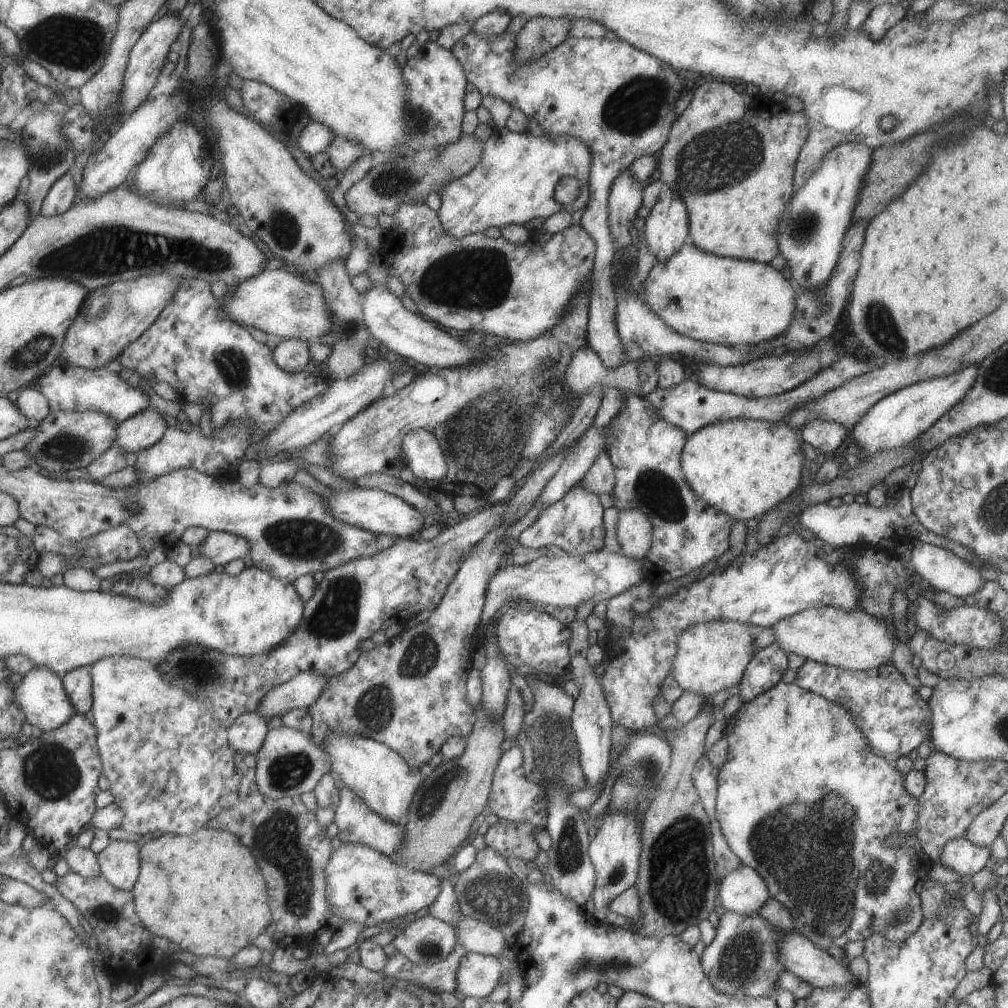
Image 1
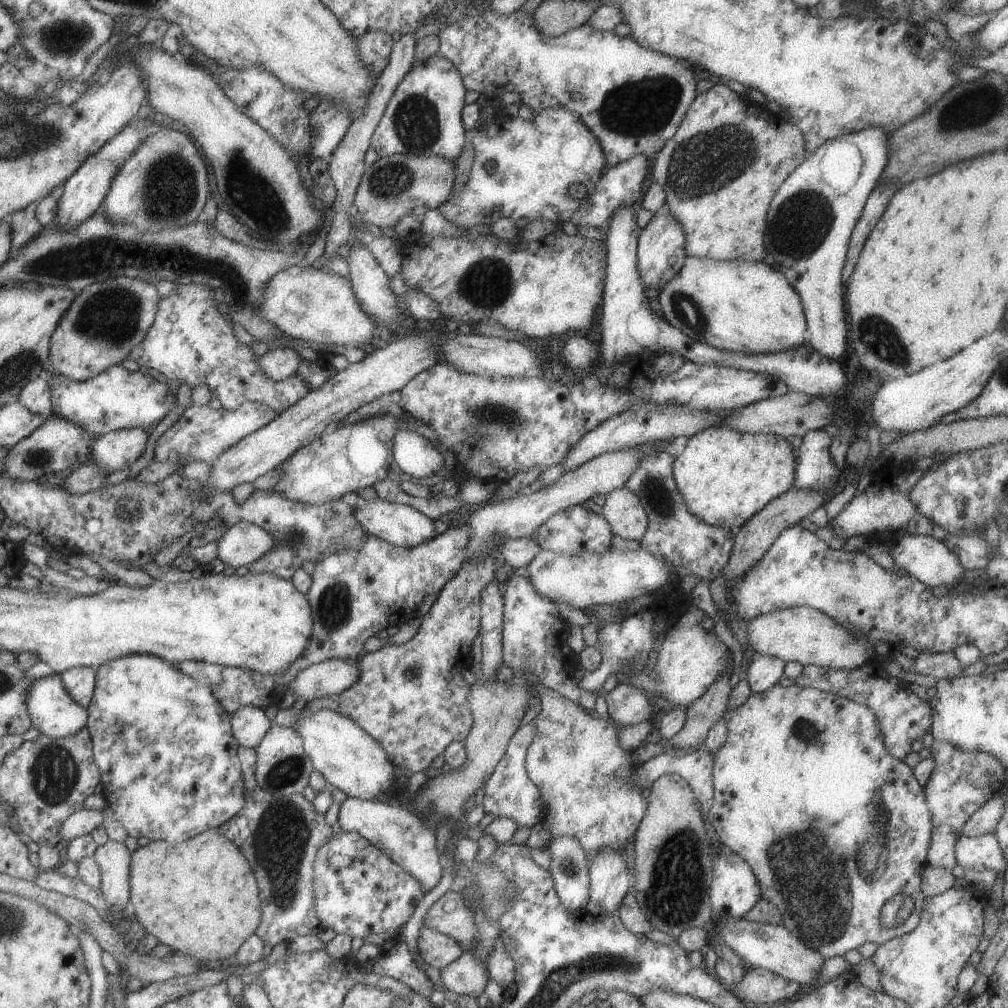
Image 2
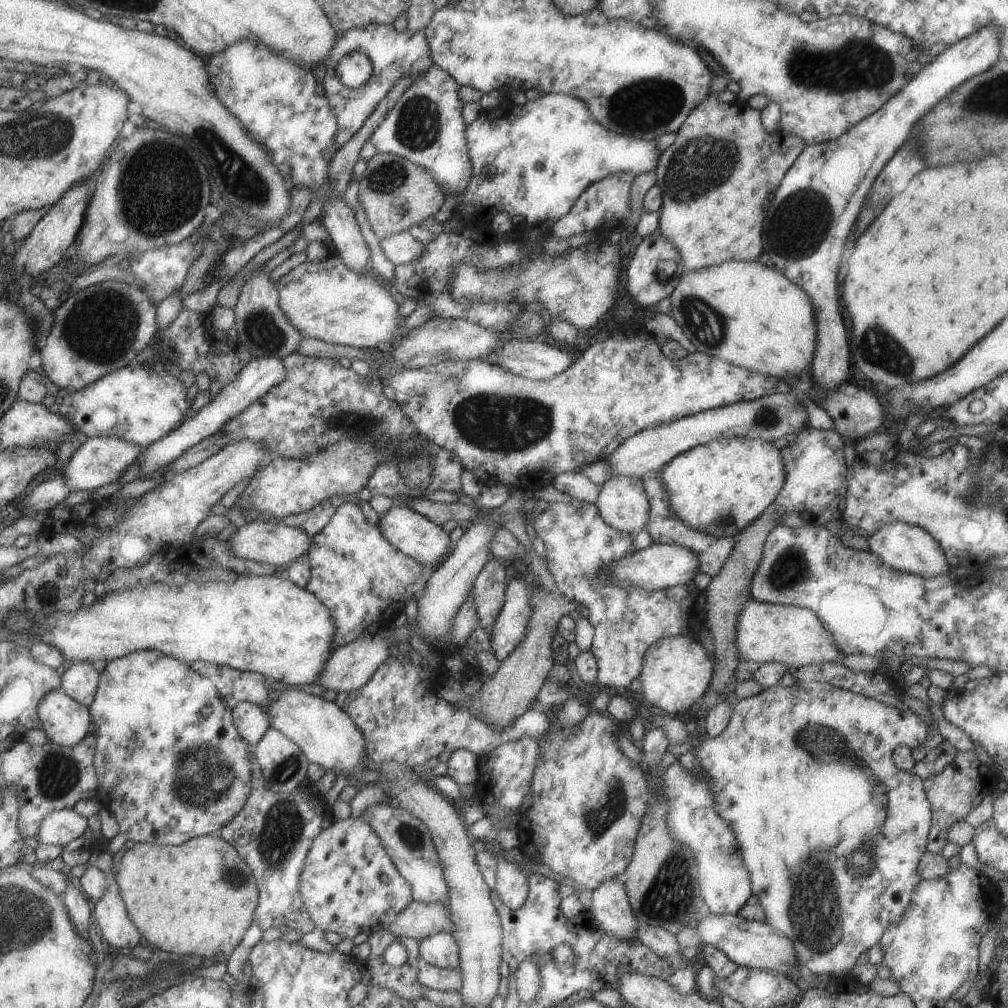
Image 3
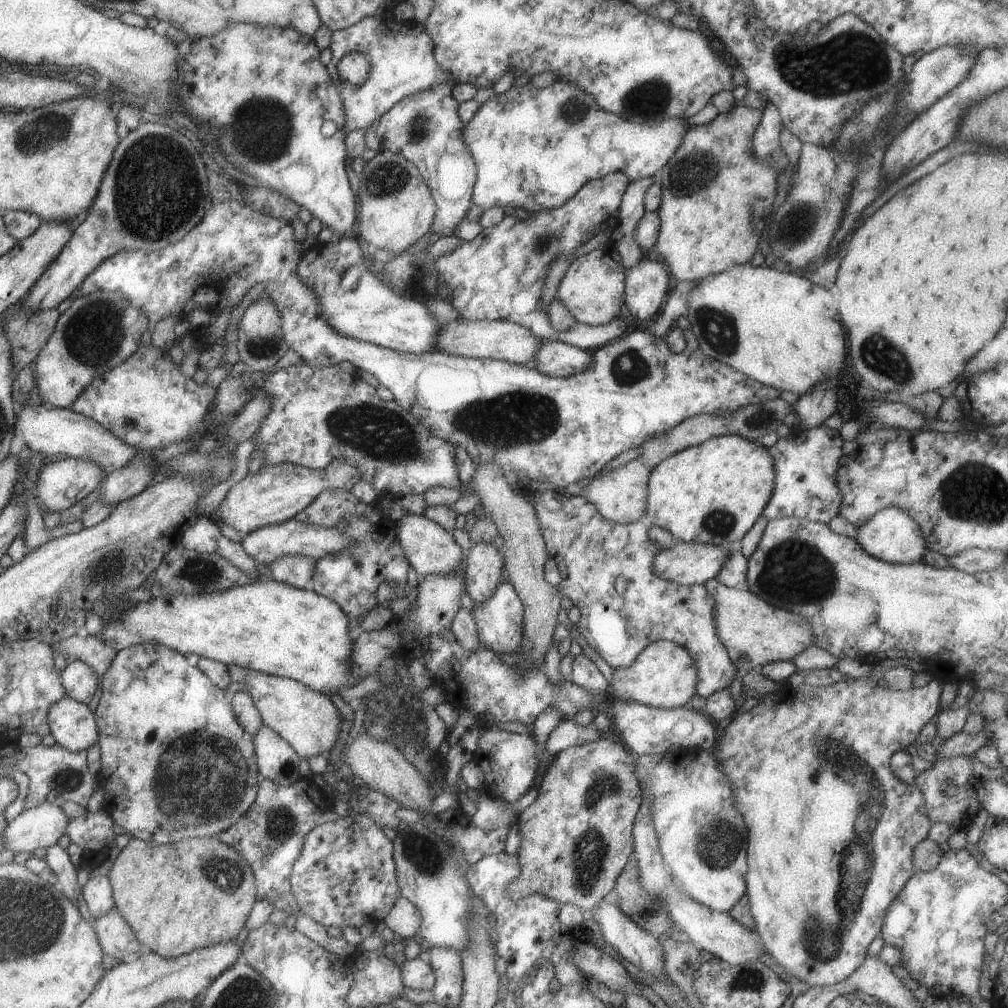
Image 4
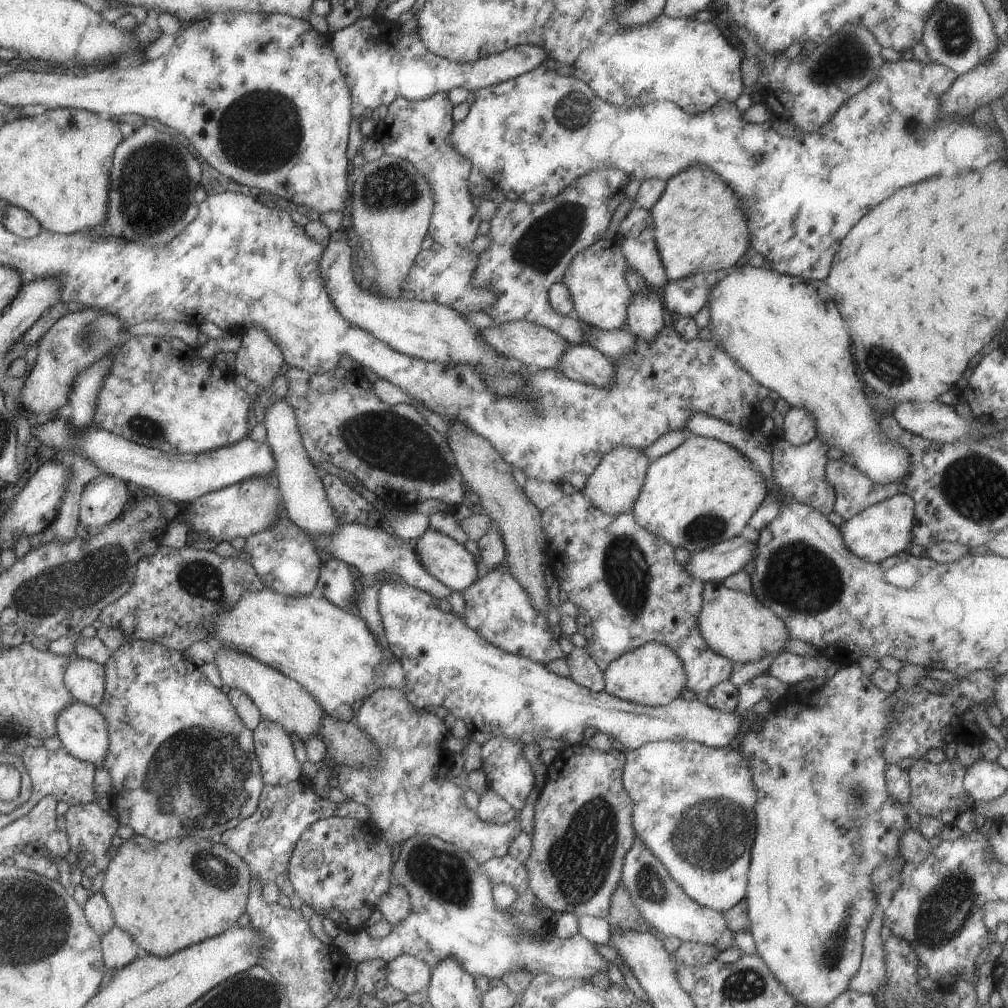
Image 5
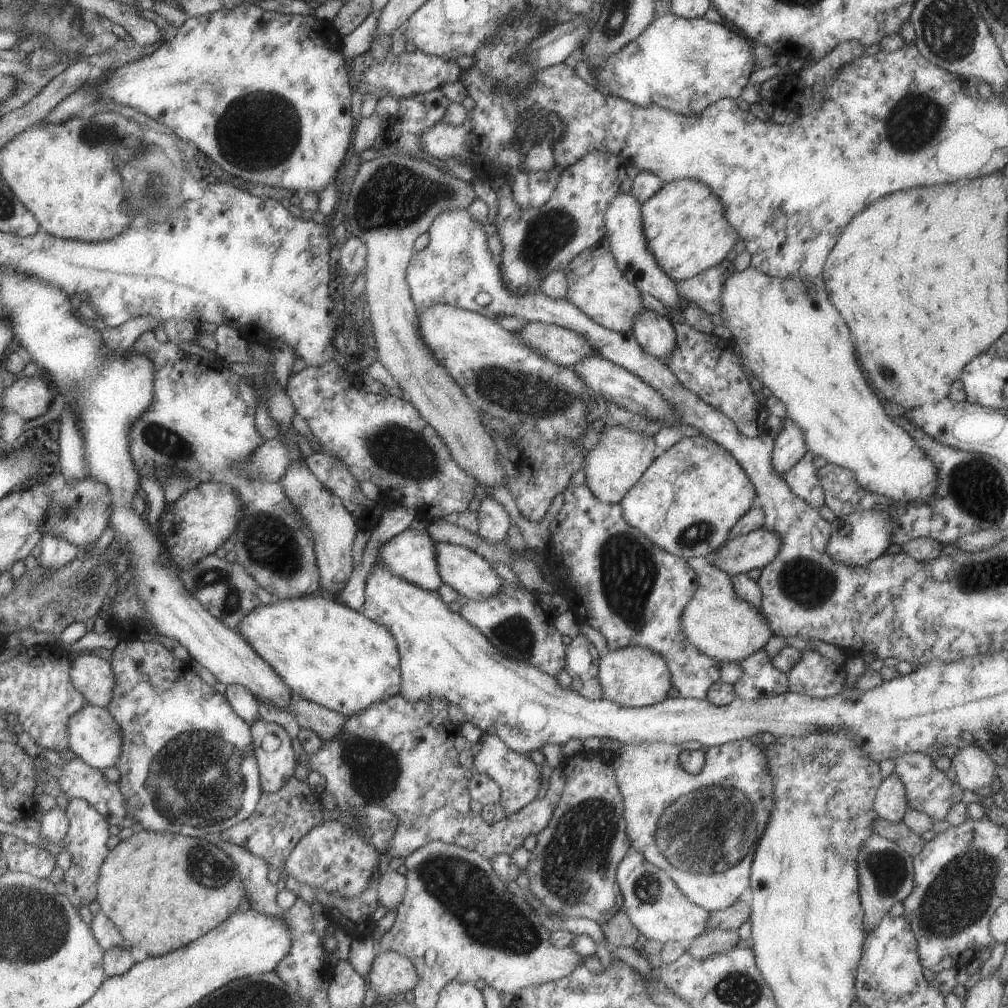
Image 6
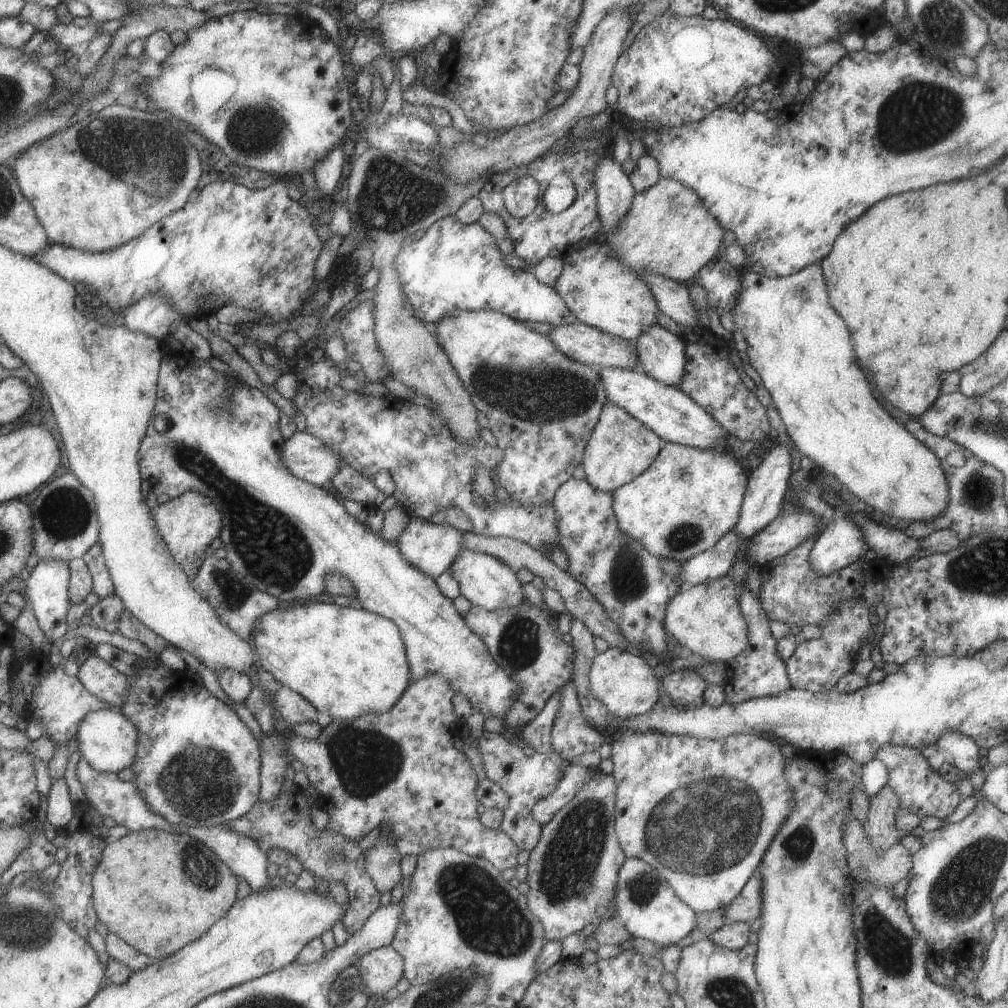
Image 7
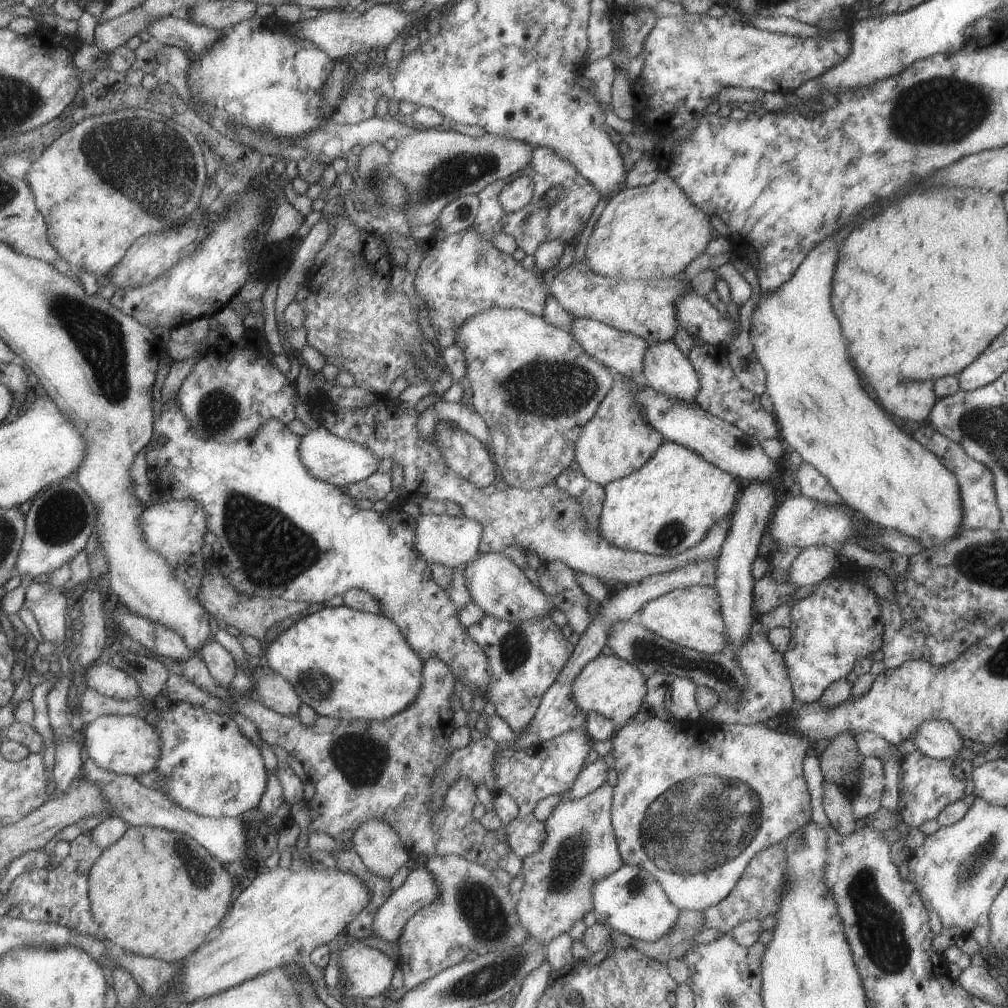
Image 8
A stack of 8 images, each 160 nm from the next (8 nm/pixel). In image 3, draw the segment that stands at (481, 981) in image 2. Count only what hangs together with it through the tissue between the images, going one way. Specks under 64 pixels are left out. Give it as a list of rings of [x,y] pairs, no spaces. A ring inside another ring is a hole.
[[[418,961],[418,981],[427,989],[457,992],[462,987],[462,974],[459,968],[444,969]]]

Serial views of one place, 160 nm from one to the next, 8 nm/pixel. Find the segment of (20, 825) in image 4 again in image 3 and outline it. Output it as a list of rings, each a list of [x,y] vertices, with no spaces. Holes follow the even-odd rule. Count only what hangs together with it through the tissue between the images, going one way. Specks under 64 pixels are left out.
[[[61,809],[53,811],[40,822],[34,838],[39,843],[63,846],[82,836],[87,828],[86,817],[73,809]]]

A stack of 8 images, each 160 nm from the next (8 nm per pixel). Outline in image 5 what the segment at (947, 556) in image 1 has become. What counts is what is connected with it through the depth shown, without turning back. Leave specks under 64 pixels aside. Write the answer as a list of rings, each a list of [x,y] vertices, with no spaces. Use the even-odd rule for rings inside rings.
[[[893,495],[891,498],[869,504],[850,519],[844,520],[839,532],[847,552],[862,561],[878,563],[895,553],[907,551],[912,544],[910,530],[913,524],[914,502],[907,495]]]

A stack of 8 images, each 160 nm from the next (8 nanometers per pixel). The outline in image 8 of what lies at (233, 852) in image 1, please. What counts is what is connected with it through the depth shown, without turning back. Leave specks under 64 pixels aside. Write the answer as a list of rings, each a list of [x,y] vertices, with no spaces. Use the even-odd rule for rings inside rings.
[[[143,825],[128,826],[123,836],[101,851],[88,872],[90,911],[98,924],[100,937],[117,944],[126,953],[155,957],[168,963],[183,960],[205,942],[211,928],[227,914],[231,890],[231,878],[223,863],[191,837]]]

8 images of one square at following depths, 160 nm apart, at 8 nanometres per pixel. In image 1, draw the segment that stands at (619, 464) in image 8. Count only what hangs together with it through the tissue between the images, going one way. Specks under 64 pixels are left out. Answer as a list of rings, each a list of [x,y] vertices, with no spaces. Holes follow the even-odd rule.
[[[618,510],[616,537],[619,541],[619,554],[640,562],[649,557],[652,546],[652,524],[640,510]]]

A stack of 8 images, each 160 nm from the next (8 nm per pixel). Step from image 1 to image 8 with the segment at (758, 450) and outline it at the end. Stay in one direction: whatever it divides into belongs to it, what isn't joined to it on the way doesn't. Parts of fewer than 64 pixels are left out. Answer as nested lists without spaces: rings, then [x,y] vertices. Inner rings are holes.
[[[666,441],[639,470],[603,488],[597,533],[623,550],[670,557],[699,544],[713,523],[733,512],[742,483],[691,449]]]

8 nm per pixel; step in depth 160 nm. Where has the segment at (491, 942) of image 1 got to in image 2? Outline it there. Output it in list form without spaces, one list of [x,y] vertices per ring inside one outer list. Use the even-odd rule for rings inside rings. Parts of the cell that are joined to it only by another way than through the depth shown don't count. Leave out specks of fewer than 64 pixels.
[[[455,889],[442,894],[429,907],[424,916],[424,926],[451,937],[463,951],[471,951],[477,941],[474,914]]]

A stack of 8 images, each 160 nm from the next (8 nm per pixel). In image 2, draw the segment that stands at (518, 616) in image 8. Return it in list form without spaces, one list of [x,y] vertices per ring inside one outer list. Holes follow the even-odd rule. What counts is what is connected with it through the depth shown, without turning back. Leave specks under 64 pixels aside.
[[[379,496],[373,500],[365,501],[365,504],[361,507],[353,508],[353,512],[358,525],[367,535],[377,537],[398,547],[411,548],[419,545],[420,542],[428,541],[436,535],[433,530],[434,522],[428,516],[412,506],[389,502]]]

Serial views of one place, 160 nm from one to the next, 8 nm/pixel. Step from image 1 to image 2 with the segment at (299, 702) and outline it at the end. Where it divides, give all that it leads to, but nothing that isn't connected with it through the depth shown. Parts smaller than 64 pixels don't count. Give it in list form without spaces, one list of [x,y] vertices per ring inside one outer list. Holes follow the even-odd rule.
[[[325,659],[296,672],[290,690],[296,698],[307,702],[339,694],[357,678],[356,662]]]

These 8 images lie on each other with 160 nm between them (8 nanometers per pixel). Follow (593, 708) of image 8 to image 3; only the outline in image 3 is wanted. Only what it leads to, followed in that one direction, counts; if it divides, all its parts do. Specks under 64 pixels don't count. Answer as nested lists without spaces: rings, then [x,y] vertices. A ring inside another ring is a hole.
[[[683,635],[661,637],[647,647],[639,665],[640,675],[638,678],[642,686],[639,694],[645,705],[656,706],[659,710],[667,712],[667,714],[677,715],[689,708],[695,700],[699,700],[699,697],[707,690],[712,670],[714,669],[713,666],[714,664],[709,660],[709,654],[707,654],[697,639],[694,640]]]

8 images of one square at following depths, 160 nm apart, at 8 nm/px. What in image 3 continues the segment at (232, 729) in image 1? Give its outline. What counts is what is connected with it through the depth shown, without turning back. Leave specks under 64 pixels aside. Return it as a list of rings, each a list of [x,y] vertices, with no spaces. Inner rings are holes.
[[[241,701],[231,709],[231,712],[237,732],[252,749],[270,727],[266,710],[255,703]]]

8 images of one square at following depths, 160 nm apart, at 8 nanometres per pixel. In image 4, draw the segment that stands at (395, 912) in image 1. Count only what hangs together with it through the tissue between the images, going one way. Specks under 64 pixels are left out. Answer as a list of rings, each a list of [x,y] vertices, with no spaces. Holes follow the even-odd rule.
[[[357,812],[314,826],[305,835],[301,852],[293,863],[289,882],[299,913],[312,918],[325,928],[351,927],[358,930],[367,922],[375,925],[384,920],[395,900],[401,897],[392,857],[392,842],[370,816]]]

